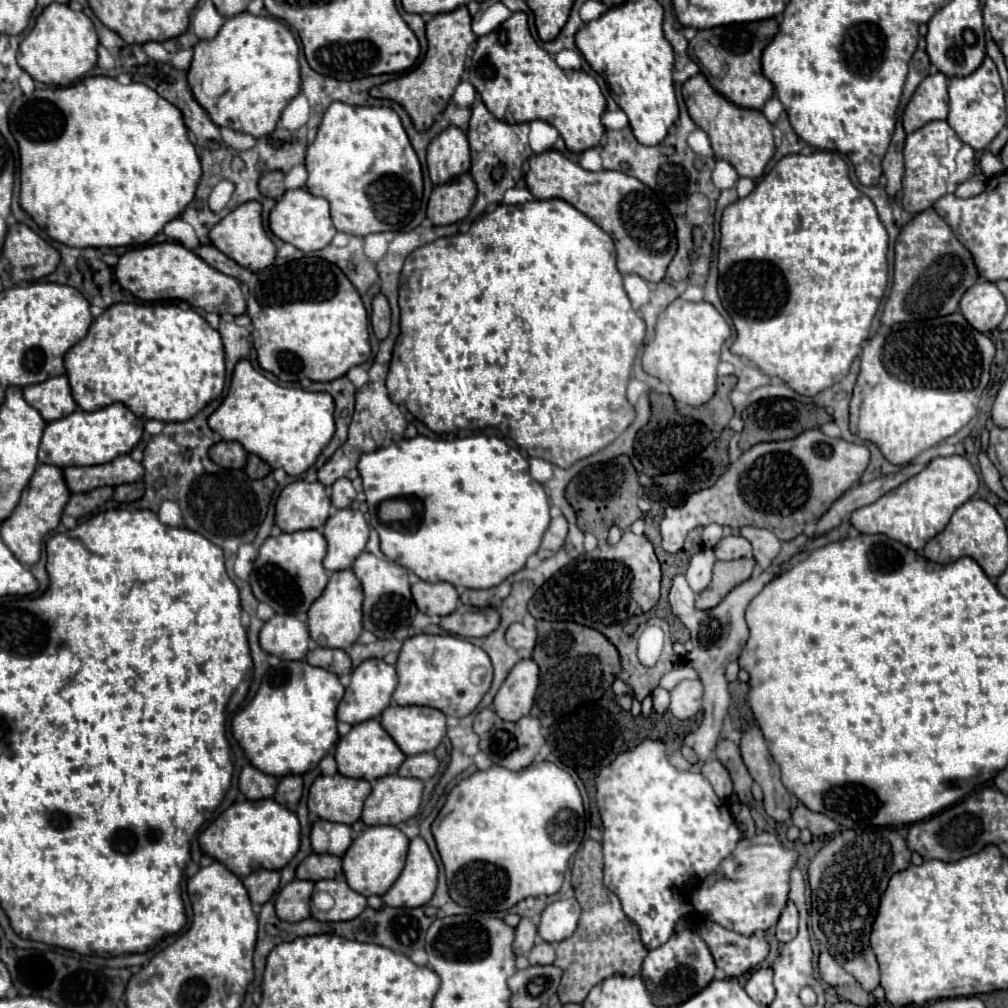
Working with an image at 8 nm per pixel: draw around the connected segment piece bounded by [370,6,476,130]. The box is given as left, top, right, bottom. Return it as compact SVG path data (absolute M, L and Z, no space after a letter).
M466 6L448 12L448 14L436 14L426 24L426 36L428 36L428 52L418 68L410 70L408 74L394 78L390 82L384 82L380 86L374 86L370 94L374 98L388 98L398 104L410 114L416 130L428 130L434 122L434 118L446 108L448 100L454 94L454 88L460 84L462 74L466 70L466 52L470 44L476 40L476 34L472 36L472 16Z

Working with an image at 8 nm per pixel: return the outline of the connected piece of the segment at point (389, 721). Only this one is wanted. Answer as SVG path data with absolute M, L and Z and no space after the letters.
M388 706L380 724L408 756L434 752L446 734L444 712L430 706Z

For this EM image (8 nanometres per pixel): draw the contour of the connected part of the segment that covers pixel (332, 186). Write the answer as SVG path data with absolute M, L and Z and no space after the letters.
M332 102L322 118L316 140L306 152L308 182L306 188L322 196L332 206L332 220L340 232L352 236L368 236L372 232L404 230L422 204L422 166L406 136L400 116L384 106L352 106Z

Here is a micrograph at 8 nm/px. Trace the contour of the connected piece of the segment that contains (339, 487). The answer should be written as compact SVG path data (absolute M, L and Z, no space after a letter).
M338 478L332 486L332 504L336 508L348 508L356 498L356 490L348 478Z

